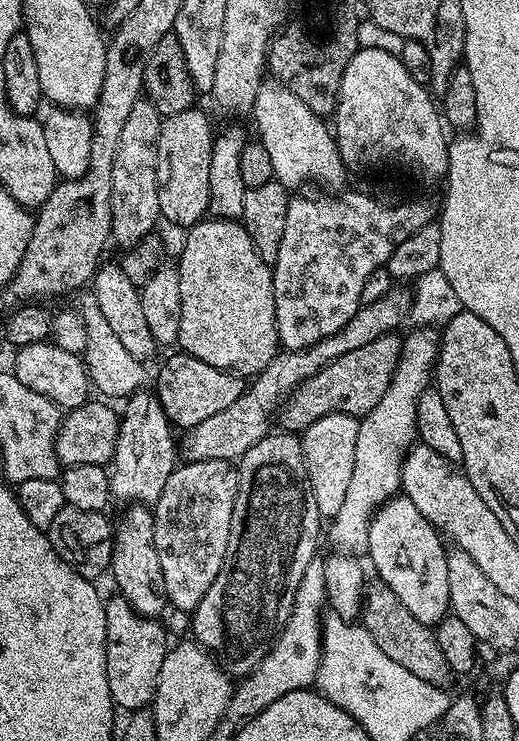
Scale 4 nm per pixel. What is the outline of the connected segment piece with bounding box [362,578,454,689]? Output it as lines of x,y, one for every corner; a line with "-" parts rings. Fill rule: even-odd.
379,578
367,585
363,598
362,623
386,658
398,662
398,666
406,666
406,670
410,670
410,674
418,674
422,682
430,682
437,688
449,687
448,683
454,679
454,673
438,647
435,631
429,625
418,622
418,618
414,618
414,614
402,606
394,590
390,590
390,586
383,584

